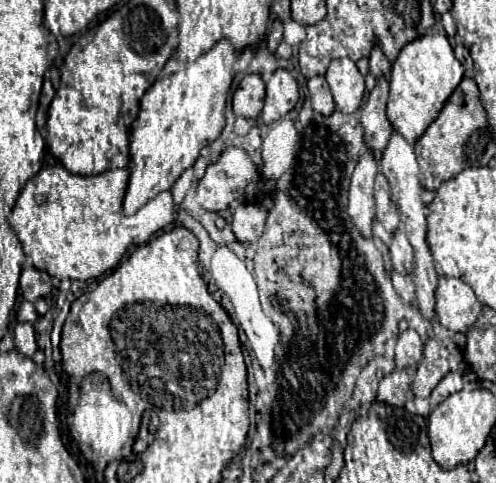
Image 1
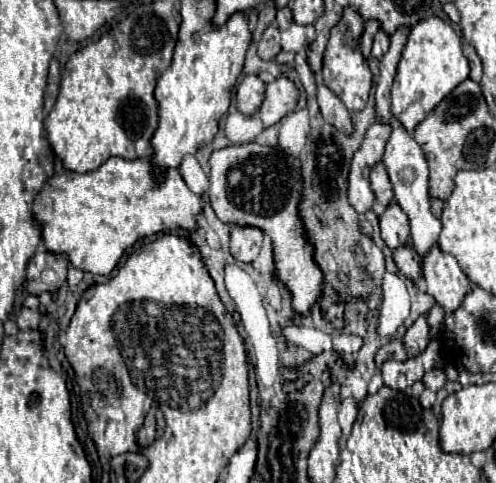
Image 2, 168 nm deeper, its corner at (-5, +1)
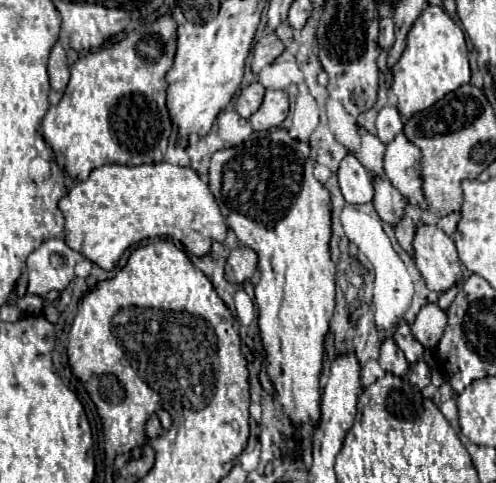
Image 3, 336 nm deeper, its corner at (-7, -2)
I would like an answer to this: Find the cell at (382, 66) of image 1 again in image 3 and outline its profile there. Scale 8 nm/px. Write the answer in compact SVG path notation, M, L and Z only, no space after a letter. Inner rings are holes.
M382 18L380 20L380 46L390 48L394 44L394 20L392 18Z

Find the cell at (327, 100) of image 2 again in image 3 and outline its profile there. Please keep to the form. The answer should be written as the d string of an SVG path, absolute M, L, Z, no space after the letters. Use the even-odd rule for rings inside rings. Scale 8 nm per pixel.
M360 130L360 136L362 136L362 146L354 152L356 158L364 164L364 168L366 168L372 176L376 176L376 174L384 176L384 168L382 168L384 144L382 144L376 136L372 136L372 134L364 132L364 130Z

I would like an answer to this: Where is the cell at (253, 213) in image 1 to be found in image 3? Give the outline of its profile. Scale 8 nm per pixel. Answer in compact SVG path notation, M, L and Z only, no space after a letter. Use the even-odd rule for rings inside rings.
M238 246L230 252L230 258L224 268L224 276L232 284L244 284L252 280L256 272L256 252L244 246Z

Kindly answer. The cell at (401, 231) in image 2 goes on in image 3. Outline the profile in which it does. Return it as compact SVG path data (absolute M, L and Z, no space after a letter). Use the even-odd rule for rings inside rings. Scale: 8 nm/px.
M374 176L372 178L372 184L374 184L374 208L376 212L380 214L380 218L384 222L390 222L390 224L396 224L402 214L404 214L404 196L392 186L390 180L382 178L382 176Z

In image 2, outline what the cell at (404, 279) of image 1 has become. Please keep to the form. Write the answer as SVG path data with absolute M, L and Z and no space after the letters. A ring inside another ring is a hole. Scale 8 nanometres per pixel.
M412 243L404 245L404 247L398 247L394 251L394 263L398 267L398 271L410 279L410 281L418 281L418 277L422 275L422 269L420 269L420 259L416 255L416 251L412 249Z

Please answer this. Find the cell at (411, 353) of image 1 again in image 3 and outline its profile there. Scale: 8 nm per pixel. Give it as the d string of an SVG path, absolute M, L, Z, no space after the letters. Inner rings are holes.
M426 304L416 314L416 322L412 324L412 334L424 348L434 348L444 334L446 320L448 320L446 310L442 310L438 304Z

